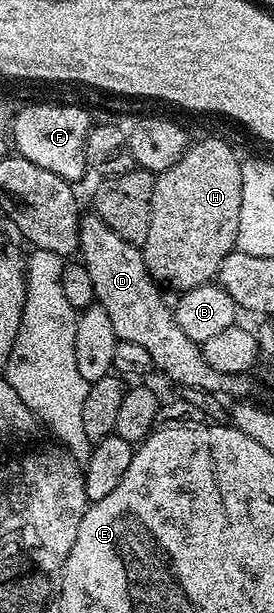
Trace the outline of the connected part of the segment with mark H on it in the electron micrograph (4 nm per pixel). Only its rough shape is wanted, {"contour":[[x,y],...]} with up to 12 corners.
{"contour":[[199,140],[155,176],[155,283],[210,284],[236,251],[241,160]]}

